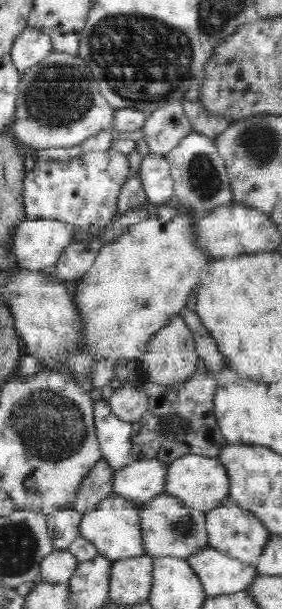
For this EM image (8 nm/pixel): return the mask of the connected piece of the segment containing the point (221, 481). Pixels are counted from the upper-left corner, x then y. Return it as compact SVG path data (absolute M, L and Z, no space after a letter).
M187 454L169 463L165 493L182 499L187 507L206 512L229 500L230 478L221 459Z

